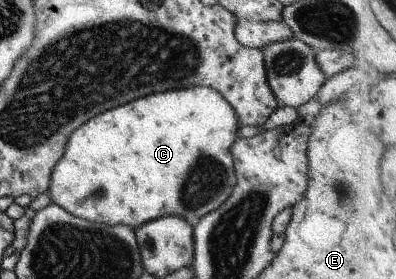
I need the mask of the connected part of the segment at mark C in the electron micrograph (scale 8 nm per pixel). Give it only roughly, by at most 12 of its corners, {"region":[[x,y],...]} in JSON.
{"region":[[211,87],[75,129],[47,195],[133,231],[229,197],[237,115]]}

